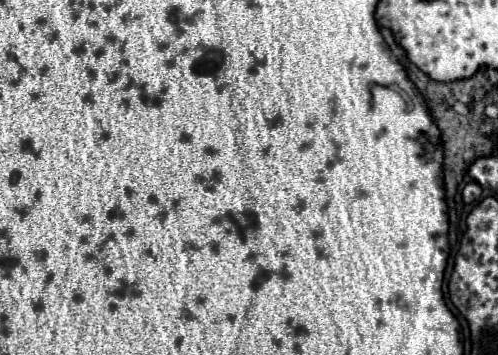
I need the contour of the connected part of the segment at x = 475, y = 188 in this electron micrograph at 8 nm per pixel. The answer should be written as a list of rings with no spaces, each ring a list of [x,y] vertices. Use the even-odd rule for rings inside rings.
[[[470,182],[470,184],[466,184],[464,186],[464,190],[462,190],[462,196],[464,196],[464,202],[474,202],[474,200],[478,200],[480,198],[480,194],[482,194],[482,188],[480,188],[480,184],[476,184],[476,182]]]

